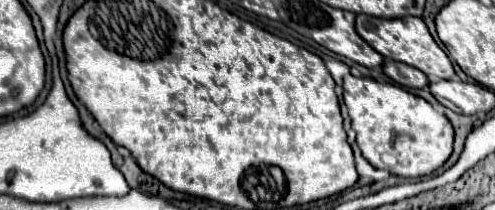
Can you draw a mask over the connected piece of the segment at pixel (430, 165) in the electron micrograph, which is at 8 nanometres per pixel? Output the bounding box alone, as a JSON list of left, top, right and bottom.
[344,76,454,178]

